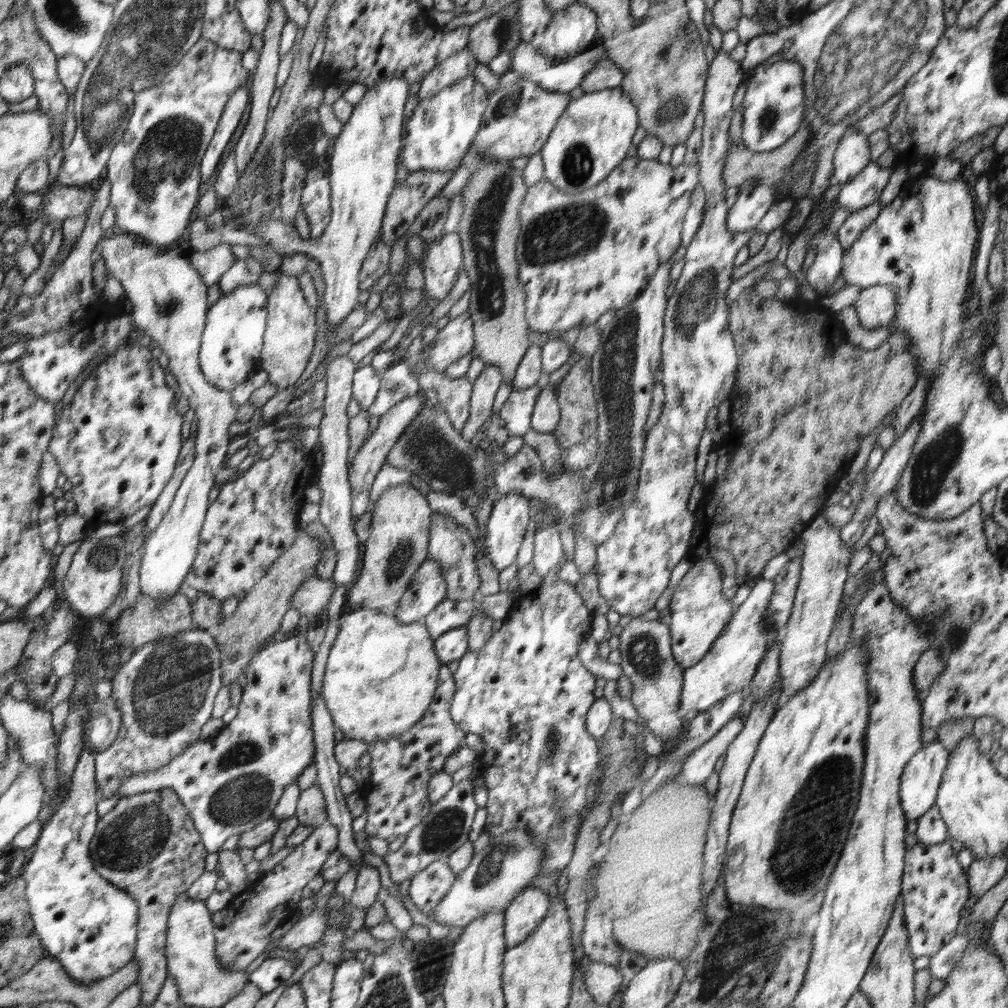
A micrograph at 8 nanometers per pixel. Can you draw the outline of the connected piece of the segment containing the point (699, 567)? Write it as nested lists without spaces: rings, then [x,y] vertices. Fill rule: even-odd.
[[[710,558],[696,561],[694,566],[674,588],[671,609],[672,622],[669,625],[671,634],[671,651],[674,660],[683,668],[690,668],[711,649],[714,641],[727,627],[730,617],[734,615],[732,600],[726,600],[722,594],[722,568]]]

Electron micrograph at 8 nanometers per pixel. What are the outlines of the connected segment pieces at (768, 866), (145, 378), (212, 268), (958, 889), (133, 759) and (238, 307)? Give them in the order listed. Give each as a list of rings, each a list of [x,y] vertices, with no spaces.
[[[869,632],[863,634],[857,640],[849,640],[844,652],[837,658],[827,658],[820,668],[820,673],[814,677],[814,681],[800,692],[792,695],[792,698],[781,705],[773,714],[770,724],[764,731],[758,743],[755,755],[747,770],[741,793],[732,813],[732,820],[725,848],[724,870],[721,872],[721,882],[724,885],[727,899],[736,904],[754,904],[768,910],[783,910],[794,912],[806,901],[810,900],[819,890],[825,890],[833,870],[841,857],[849,828],[855,817],[855,810],[859,801],[861,784],[863,779],[863,766],[865,761],[865,732],[867,731],[869,696],[868,696],[868,668],[869,650],[867,640],[871,639]]]
[[[130,342],[126,344],[124,349],[116,351],[108,356],[102,363],[92,369],[88,378],[82,382],[78,390],[74,394],[72,403],[64,408],[60,415],[59,422],[55,423],[54,435],[50,442],[50,452],[56,457],[56,462],[60,467],[60,472],[68,478],[68,482],[72,484],[72,492],[74,492],[74,502],[76,502],[76,512],[86,519],[87,524],[85,530],[95,530],[98,526],[106,524],[106,522],[122,523],[126,516],[138,512],[144,506],[152,505],[156,499],[162,494],[162,488],[170,482],[172,472],[175,472],[174,466],[178,466],[180,446],[182,446],[182,418],[176,412],[176,395],[174,390],[170,390],[166,386],[164,380],[164,370],[160,368],[160,364],[152,358],[148,347],[142,347],[138,343]]]
[[[224,243],[208,251],[192,252],[188,259],[208,287],[218,283],[220,277],[237,261],[230,244]]]
[[[918,842],[906,851],[901,897],[905,931],[913,959],[931,957],[956,935],[962,907],[970,895],[967,874],[962,871],[956,857],[952,845],[945,842],[933,845]]]
[[[188,628],[182,632],[158,637],[147,646],[137,648],[111,681],[111,697],[120,712],[121,727],[116,740],[106,750],[95,755],[98,797],[112,797],[130,776],[158,771],[167,766],[175,756],[196,744],[202,726],[210,720],[214,698],[223,686],[223,676],[221,651],[211,630]]]
[[[249,284],[223,294],[207,312],[206,330],[203,331],[199,367],[209,383],[221,391],[231,391],[248,380],[250,364],[254,372],[261,359],[260,344],[267,330],[267,303],[269,299],[260,285]]]

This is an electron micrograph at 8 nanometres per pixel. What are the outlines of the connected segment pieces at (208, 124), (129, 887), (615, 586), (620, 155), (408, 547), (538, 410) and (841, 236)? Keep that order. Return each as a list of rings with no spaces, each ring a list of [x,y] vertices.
[[[200,38],[161,83],[135,96],[131,123],[123,139],[112,150],[104,175],[111,182],[109,205],[116,210],[115,228],[119,232],[131,232],[160,247],[182,238],[198,202],[200,160],[219,129],[227,104],[246,82],[248,72],[243,68],[241,53]]]
[[[171,788],[148,791],[129,797],[122,797],[118,803],[99,818],[98,827],[92,837],[91,860],[96,871],[106,877],[112,884],[120,887],[135,897],[139,905],[138,942],[135,958],[139,964],[136,983],[141,986],[141,1005],[155,1002],[163,984],[167,980],[168,964],[166,955],[167,920],[176,899],[203,874],[208,852],[200,840],[199,832],[194,827],[190,813],[186,810],[178,793]]]
[[[718,51],[714,61],[708,67],[708,78],[702,104],[704,126],[702,128],[702,148],[697,158],[699,162],[699,184],[706,196],[704,216],[700,228],[692,242],[686,247],[684,267],[674,284],[674,292],[667,298],[667,309],[664,315],[663,342],[661,345],[661,366],[659,380],[664,384],[664,407],[660,418],[645,438],[642,464],[639,470],[637,491],[628,508],[623,512],[623,519],[616,525],[614,534],[604,545],[597,548],[597,570],[599,591],[607,601],[608,607],[621,616],[640,617],[654,609],[656,601],[668,587],[671,573],[676,565],[685,558],[690,545],[694,526],[693,513],[688,511],[688,499],[696,484],[697,448],[706,426],[708,412],[719,406],[720,402],[729,399],[730,389],[737,377],[737,350],[729,328],[729,305],[726,304],[726,292],[733,281],[734,259],[738,251],[746,245],[755,232],[771,233],[775,228],[785,226],[794,200],[786,199],[770,209],[759,223],[744,234],[734,234],[728,230],[726,219],[729,212],[725,205],[726,185],[722,178],[723,164],[727,155],[729,129],[733,115],[733,98],[744,79],[744,70],[738,60],[730,58],[726,51]]]
[[[620,87],[605,89],[571,100],[550,132],[548,141],[539,153],[543,158],[544,176],[558,190],[570,194],[585,192],[600,184],[625,158],[639,127],[636,106],[624,95]]]
[[[406,482],[386,488],[371,511],[370,537],[364,546],[364,567],[359,580],[347,593],[348,606],[353,611],[370,608],[394,615],[404,591],[412,584],[422,567],[428,548],[428,526],[431,526],[430,503],[414,485]]]
[[[544,388],[537,394],[531,416],[531,428],[541,433],[551,433],[559,423],[559,402],[552,388]]]
[[[878,200],[862,210],[851,213],[844,220],[844,223],[837,231],[837,238],[844,251],[849,251],[852,248],[852,245],[860,238],[860,235],[865,232],[865,228],[872,224],[873,220],[876,220],[883,208],[882,201]]]

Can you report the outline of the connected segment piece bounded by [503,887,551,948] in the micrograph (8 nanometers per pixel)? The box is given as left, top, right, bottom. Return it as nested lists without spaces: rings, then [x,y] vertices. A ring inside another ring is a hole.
[[[543,888],[525,889],[519,892],[503,912],[508,916],[508,948],[526,940],[547,915],[551,903],[548,897],[548,893]]]

